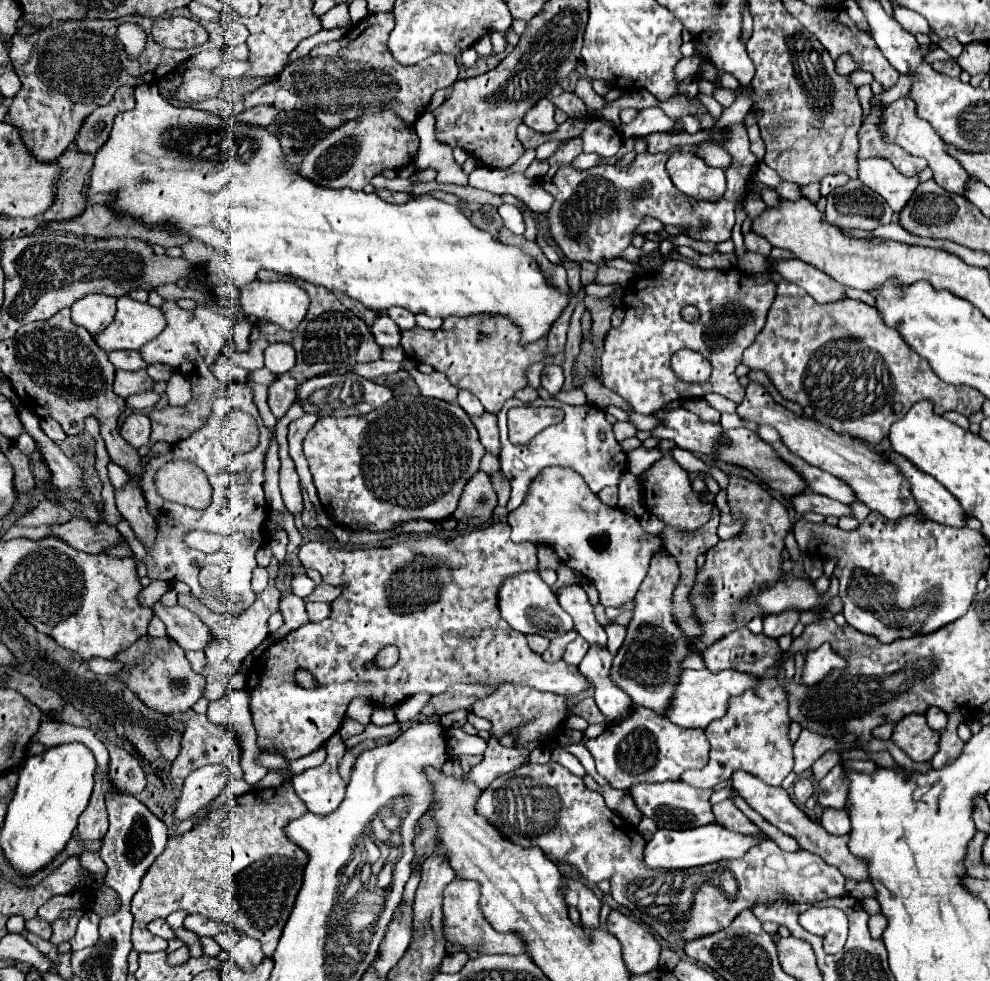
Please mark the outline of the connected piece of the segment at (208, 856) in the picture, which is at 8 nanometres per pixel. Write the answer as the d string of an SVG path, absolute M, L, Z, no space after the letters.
M291 784L269 790L251 790L239 798L233 798L227 806L209 814L209 818L197 828L185 832L183 836L169 838L165 852L155 860L141 880L141 888L131 900L133 912L133 948L138 953L166 950L168 942L148 933L147 924L155 918L165 918L175 910L187 914L201 914L215 922L227 922L241 934L257 938L267 956L273 954L287 916L295 904L295 896L303 882L303 868L307 864L307 854L291 844L283 834L283 826L297 816L307 812L305 804L299 800Z

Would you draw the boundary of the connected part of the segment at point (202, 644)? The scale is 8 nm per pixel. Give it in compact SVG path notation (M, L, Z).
M155 604L153 612L167 626L167 636L175 640L185 650L205 650L211 642L209 628L187 608L173 606L167 608L163 604Z

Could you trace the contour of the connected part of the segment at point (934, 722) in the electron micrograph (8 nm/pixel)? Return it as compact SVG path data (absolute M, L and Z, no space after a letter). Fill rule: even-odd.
M931 706L931 708L927 710L925 718L927 718L927 724L929 724L933 730L943 732L943 728L945 728L945 724L947 724L947 714L945 714L941 708Z

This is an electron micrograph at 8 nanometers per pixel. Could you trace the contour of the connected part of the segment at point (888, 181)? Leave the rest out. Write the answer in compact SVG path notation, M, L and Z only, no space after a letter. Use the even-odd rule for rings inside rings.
M859 160L859 180L873 192L881 194L891 210L899 214L913 198L919 178L907 178L893 168L889 160Z

